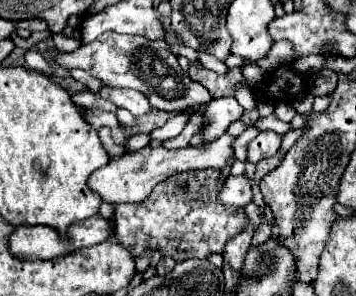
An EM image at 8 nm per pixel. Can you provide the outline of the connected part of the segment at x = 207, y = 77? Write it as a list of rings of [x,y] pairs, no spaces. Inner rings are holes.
[[[191,65],[189,75],[191,75],[195,81],[199,81],[201,85],[205,85],[213,97],[233,95],[235,85],[243,81],[241,69],[231,69],[227,75],[217,75],[217,73],[209,71],[209,69],[203,69],[203,67],[193,67],[193,65]]]

